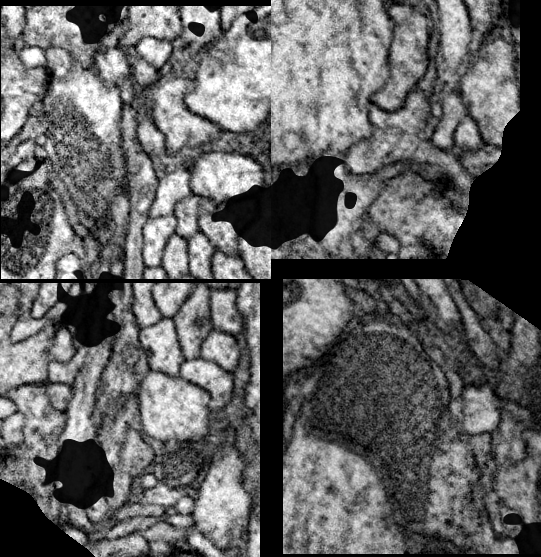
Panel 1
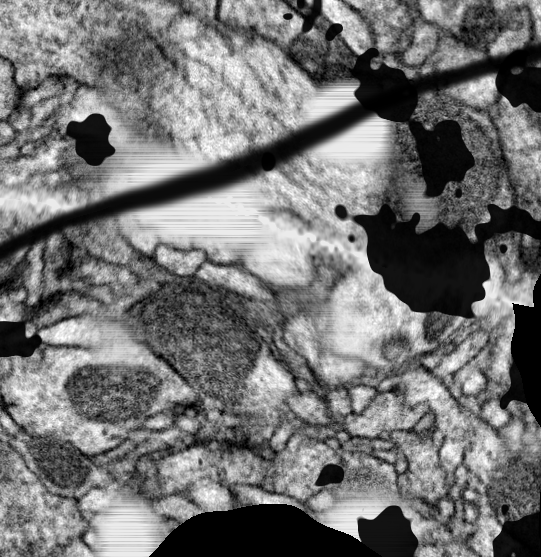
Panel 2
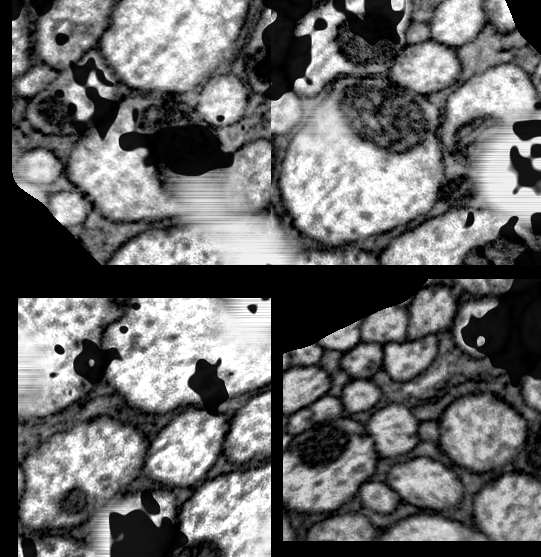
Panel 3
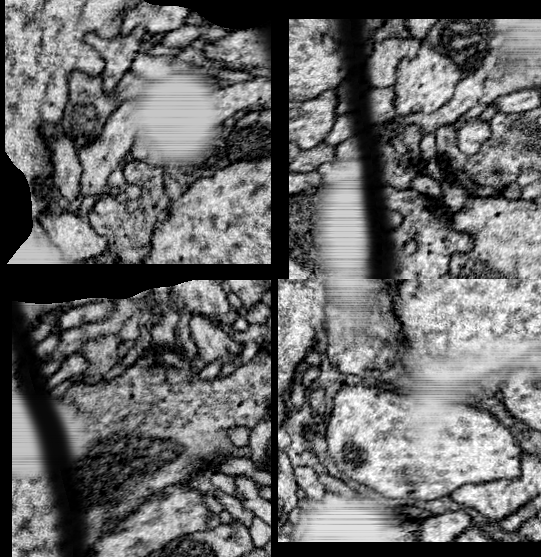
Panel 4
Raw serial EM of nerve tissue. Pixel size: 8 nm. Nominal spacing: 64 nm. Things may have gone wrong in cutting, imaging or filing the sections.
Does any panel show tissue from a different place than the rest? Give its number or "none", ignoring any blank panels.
3

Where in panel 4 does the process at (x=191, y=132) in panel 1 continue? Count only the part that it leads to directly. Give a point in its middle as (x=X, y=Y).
(x=501, y=499)

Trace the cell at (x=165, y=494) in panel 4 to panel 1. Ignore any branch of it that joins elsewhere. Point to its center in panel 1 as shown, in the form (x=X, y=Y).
(x=222, y=514)

